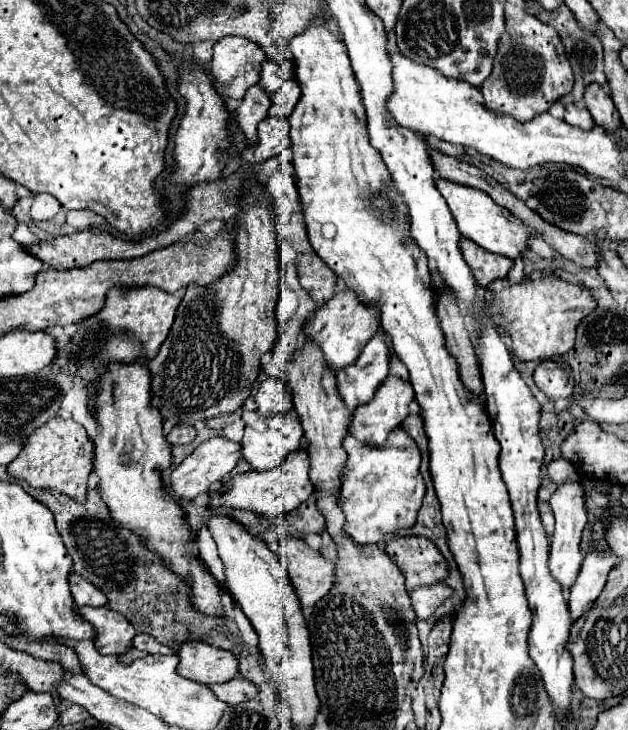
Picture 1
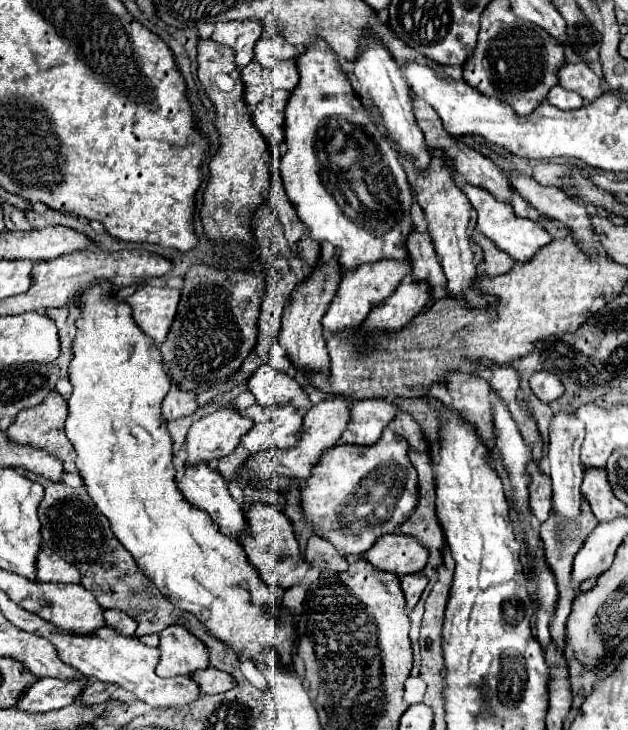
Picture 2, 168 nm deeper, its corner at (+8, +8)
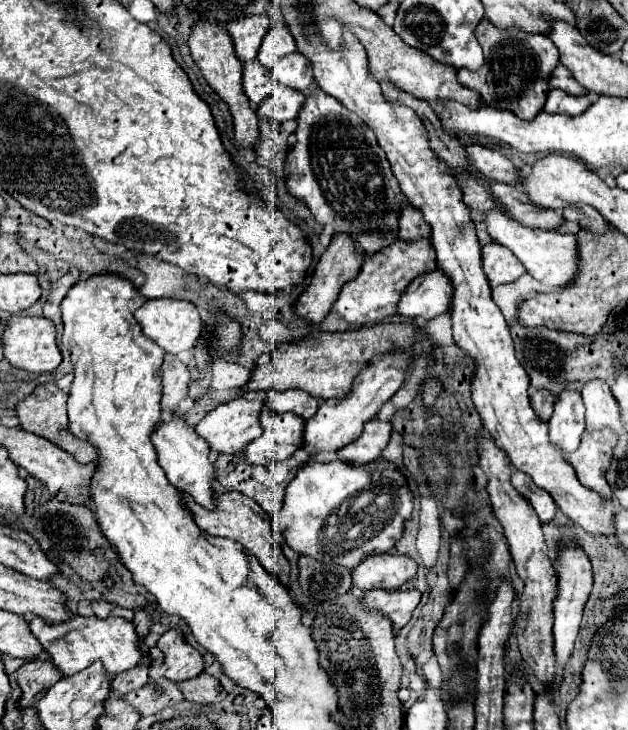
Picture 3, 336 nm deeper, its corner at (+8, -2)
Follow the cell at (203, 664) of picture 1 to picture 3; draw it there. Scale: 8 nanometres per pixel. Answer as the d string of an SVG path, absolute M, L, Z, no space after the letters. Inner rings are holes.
M170 629L160 637L158 649L164 653L164 677L174 683L194 679L204 669L202 655L190 647L176 629Z

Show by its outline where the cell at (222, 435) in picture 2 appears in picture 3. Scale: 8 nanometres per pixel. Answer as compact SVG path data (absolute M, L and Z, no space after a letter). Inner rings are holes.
M244 397L218 405L196 425L196 433L210 445L212 451L216 451L220 455L234 455L234 453L242 451L250 441L254 441L256 437L262 435L262 427L258 421L262 405L264 405L264 399L246 401Z

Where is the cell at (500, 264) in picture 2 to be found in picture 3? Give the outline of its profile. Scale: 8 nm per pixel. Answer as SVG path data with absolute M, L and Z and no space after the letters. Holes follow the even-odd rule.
M488 243L482 247L482 263L492 287L514 283L526 273L516 255L498 243Z

